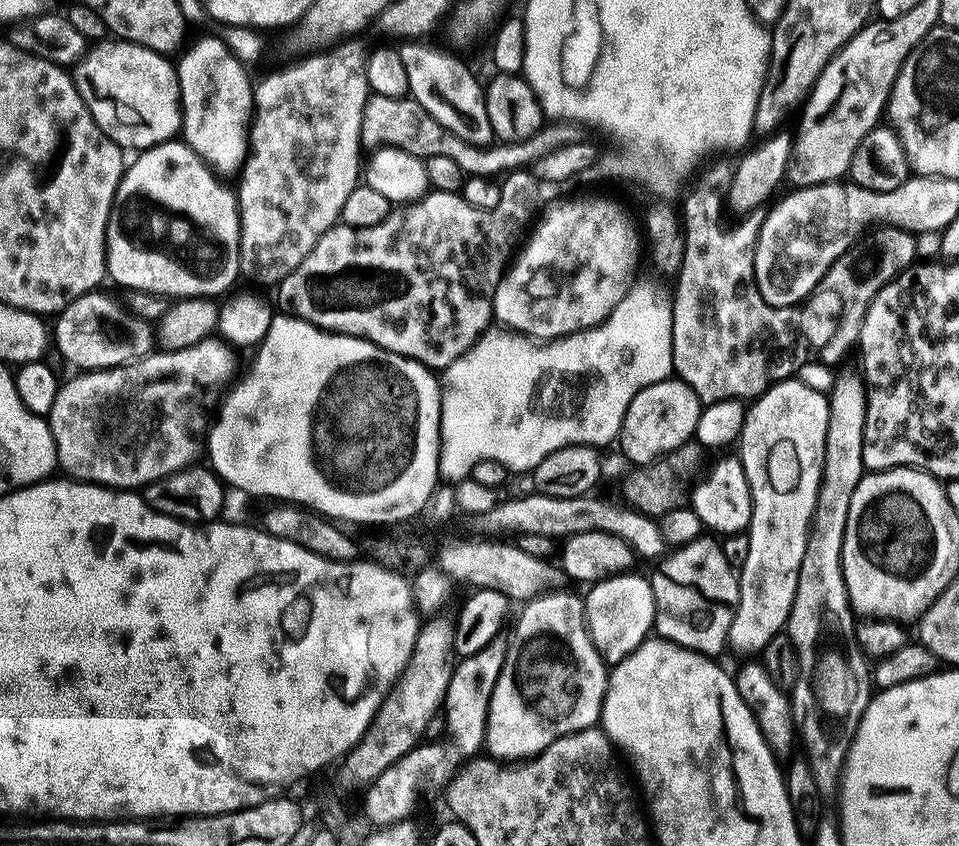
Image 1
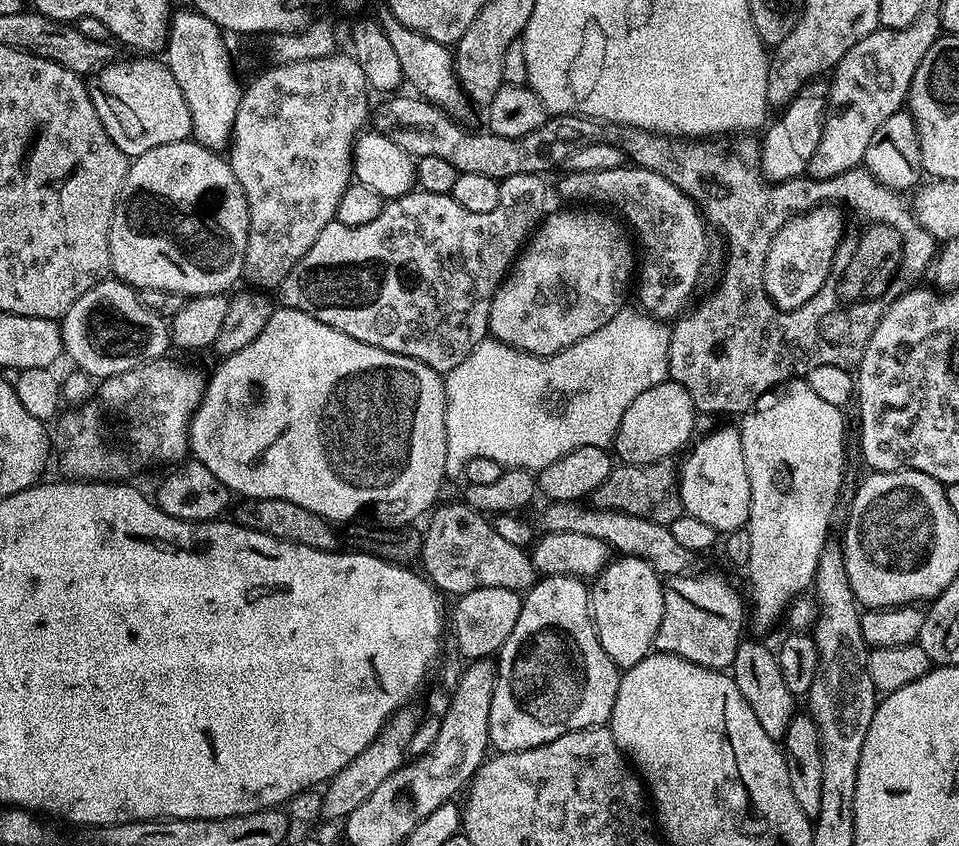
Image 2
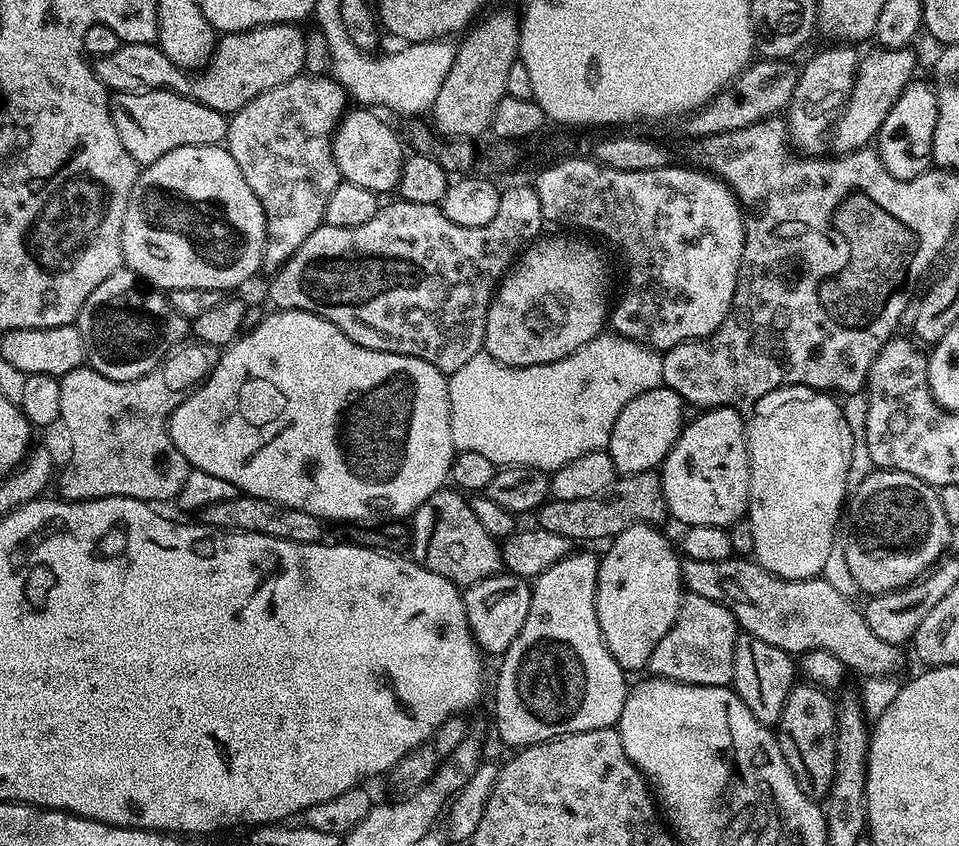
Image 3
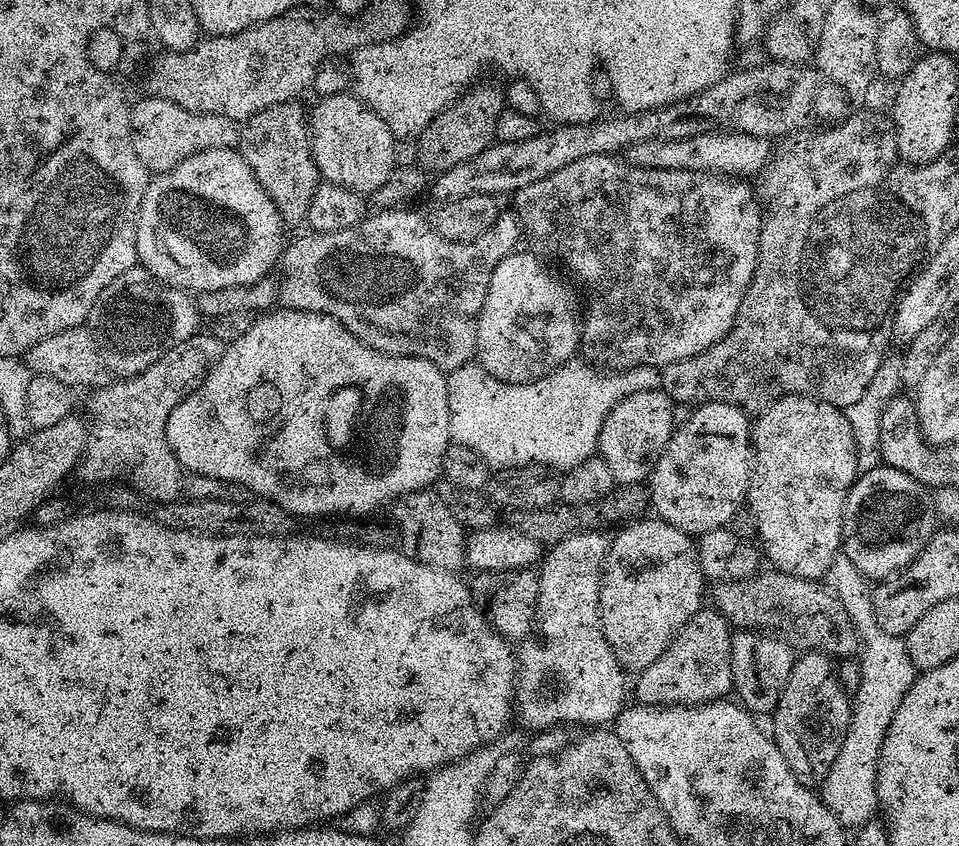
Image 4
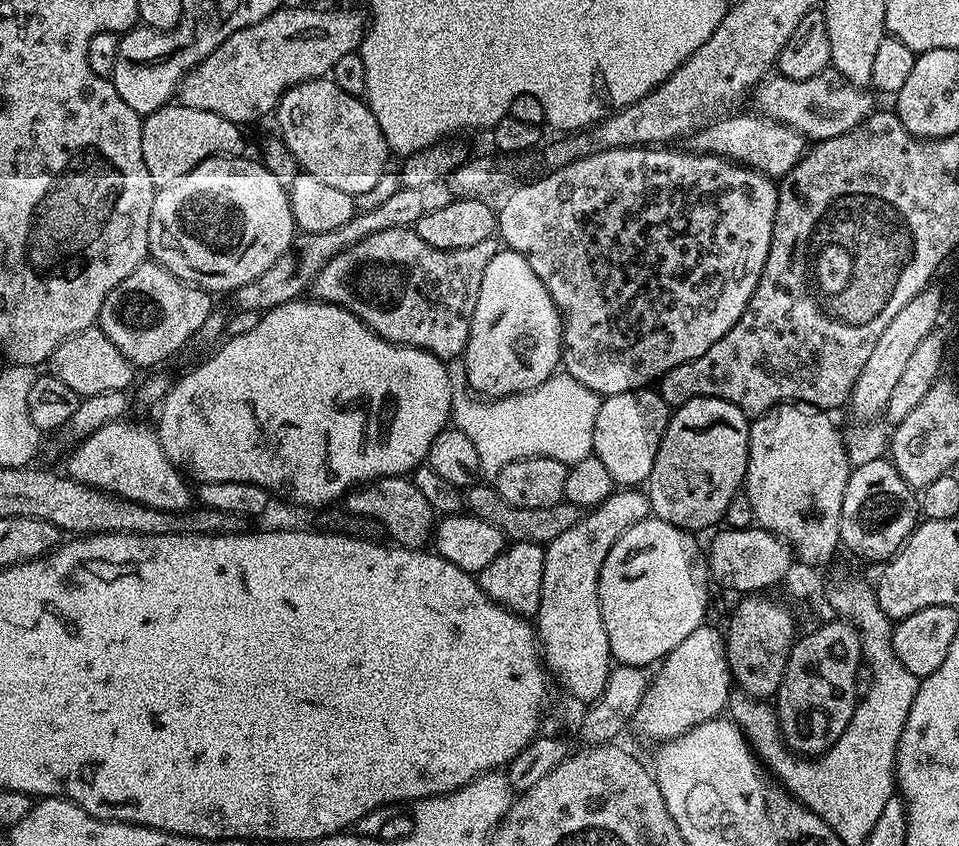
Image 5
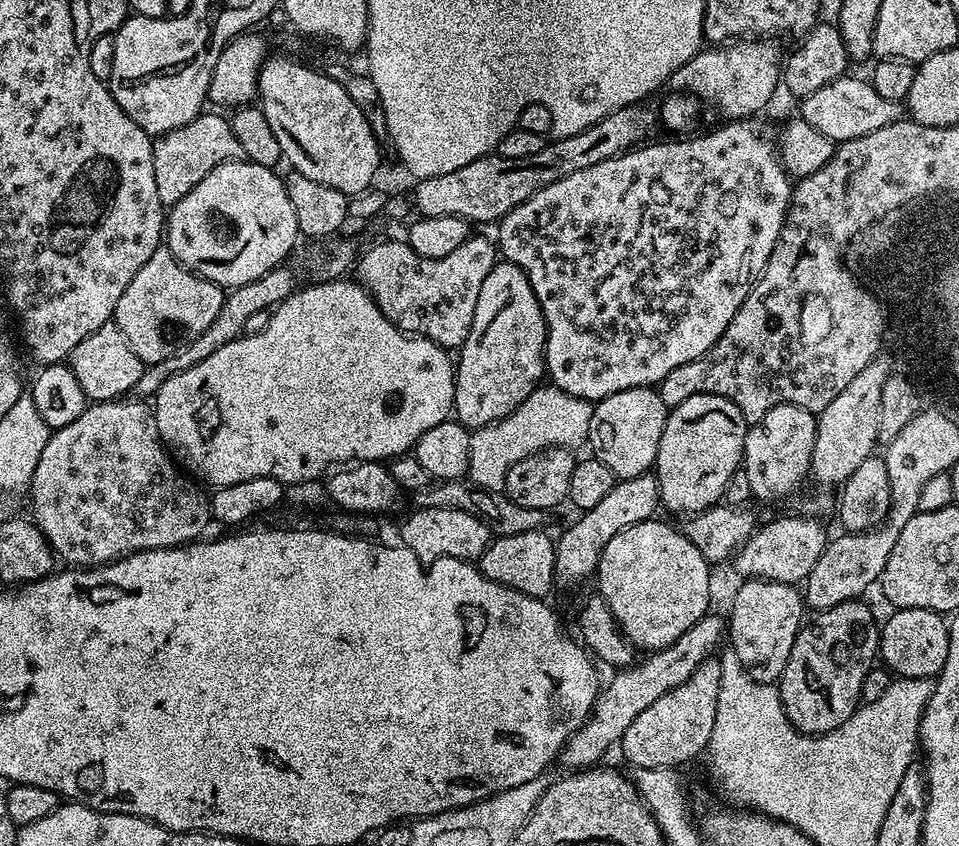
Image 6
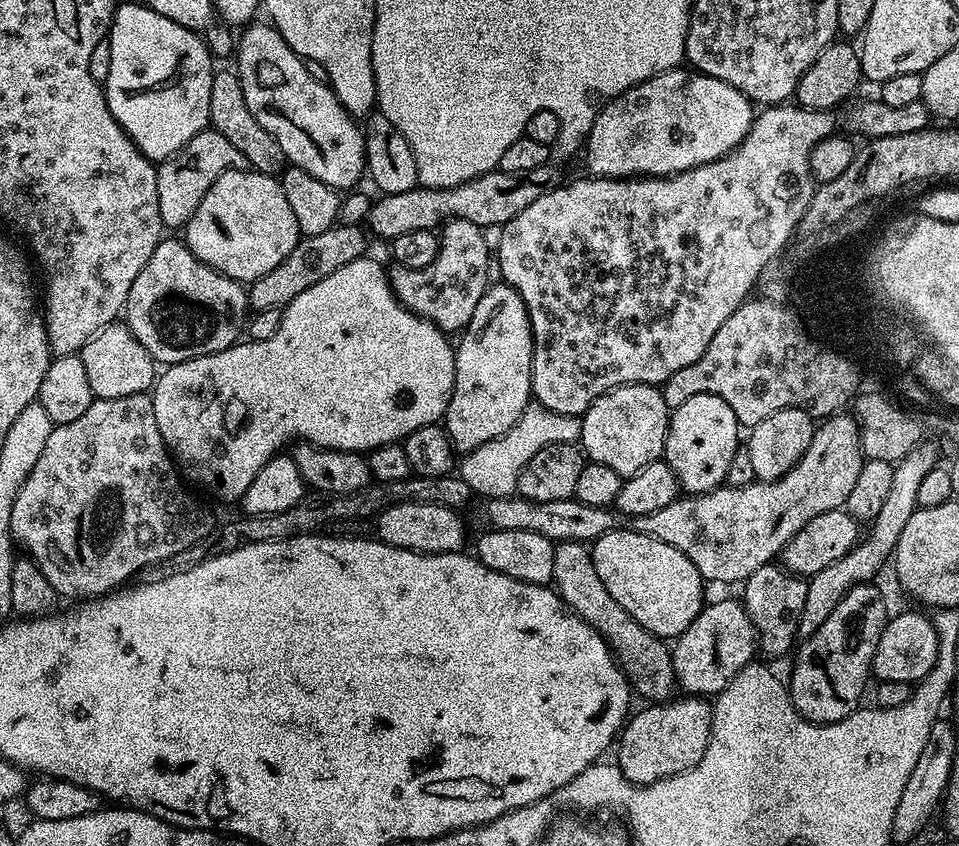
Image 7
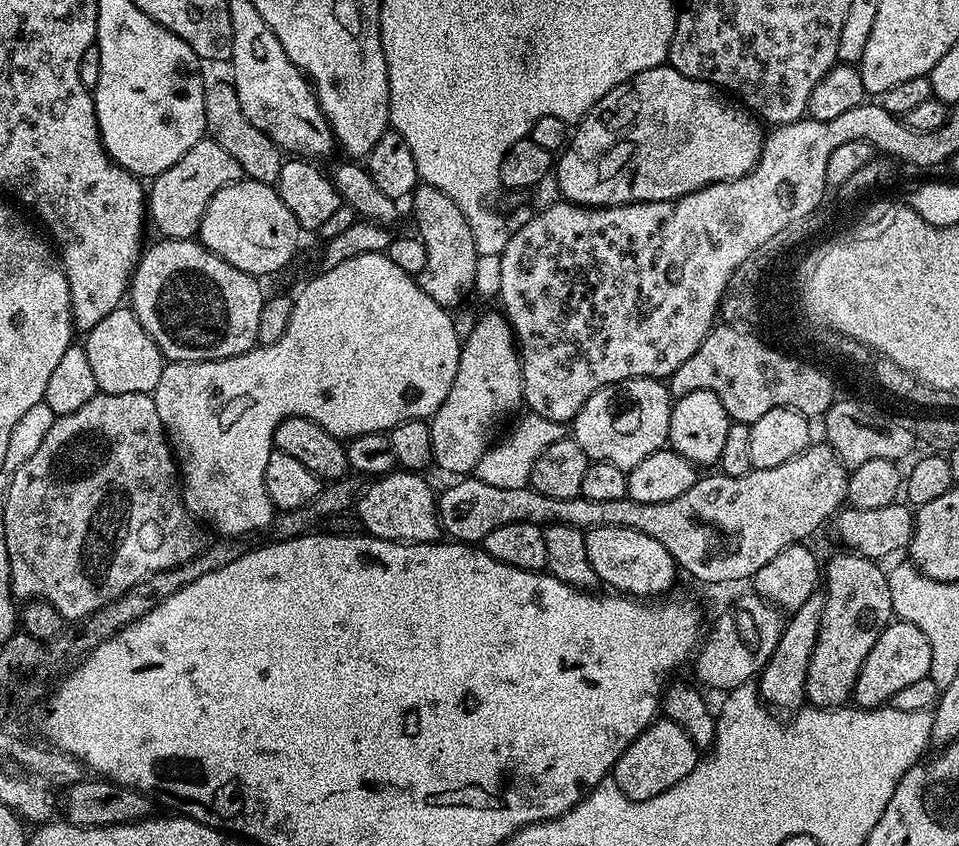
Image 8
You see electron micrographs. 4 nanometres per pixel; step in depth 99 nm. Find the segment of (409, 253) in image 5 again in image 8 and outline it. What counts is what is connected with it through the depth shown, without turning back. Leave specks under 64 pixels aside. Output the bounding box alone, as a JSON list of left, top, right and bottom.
[410,183,478,309]

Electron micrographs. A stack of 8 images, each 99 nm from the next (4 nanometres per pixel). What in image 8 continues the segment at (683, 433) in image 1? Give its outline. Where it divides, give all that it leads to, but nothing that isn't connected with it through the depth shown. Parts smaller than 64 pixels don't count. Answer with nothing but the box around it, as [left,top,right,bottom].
[570,376,674,470]

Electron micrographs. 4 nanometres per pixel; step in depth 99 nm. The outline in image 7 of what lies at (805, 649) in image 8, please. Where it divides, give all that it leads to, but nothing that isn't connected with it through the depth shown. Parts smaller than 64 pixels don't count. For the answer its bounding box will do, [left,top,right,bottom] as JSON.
[799,448,936,638]

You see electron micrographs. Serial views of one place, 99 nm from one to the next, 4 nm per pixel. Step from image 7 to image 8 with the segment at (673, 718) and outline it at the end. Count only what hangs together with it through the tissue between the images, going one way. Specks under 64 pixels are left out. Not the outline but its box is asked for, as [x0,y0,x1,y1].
[610,718,701,800]

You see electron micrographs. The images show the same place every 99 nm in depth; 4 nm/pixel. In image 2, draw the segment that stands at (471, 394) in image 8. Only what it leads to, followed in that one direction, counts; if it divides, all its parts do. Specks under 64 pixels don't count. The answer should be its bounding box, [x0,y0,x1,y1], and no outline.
[488,210,634,356]

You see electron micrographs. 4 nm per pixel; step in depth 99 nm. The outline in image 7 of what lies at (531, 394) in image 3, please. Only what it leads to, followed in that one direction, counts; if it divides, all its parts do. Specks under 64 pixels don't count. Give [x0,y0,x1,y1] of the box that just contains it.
[458,406,580,500]

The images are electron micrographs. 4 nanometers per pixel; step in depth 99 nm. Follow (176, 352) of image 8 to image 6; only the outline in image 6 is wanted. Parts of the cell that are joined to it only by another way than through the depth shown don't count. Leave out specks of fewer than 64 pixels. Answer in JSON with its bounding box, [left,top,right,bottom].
[114,246,225,365]

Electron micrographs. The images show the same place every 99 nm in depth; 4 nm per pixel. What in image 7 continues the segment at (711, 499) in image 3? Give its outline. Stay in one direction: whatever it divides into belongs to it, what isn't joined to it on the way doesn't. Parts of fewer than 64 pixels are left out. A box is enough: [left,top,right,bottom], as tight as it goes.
[662,394,742,493]

